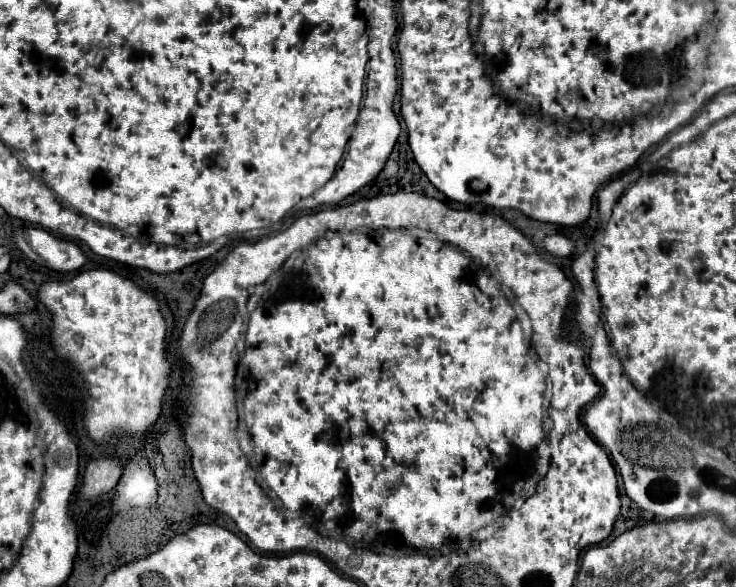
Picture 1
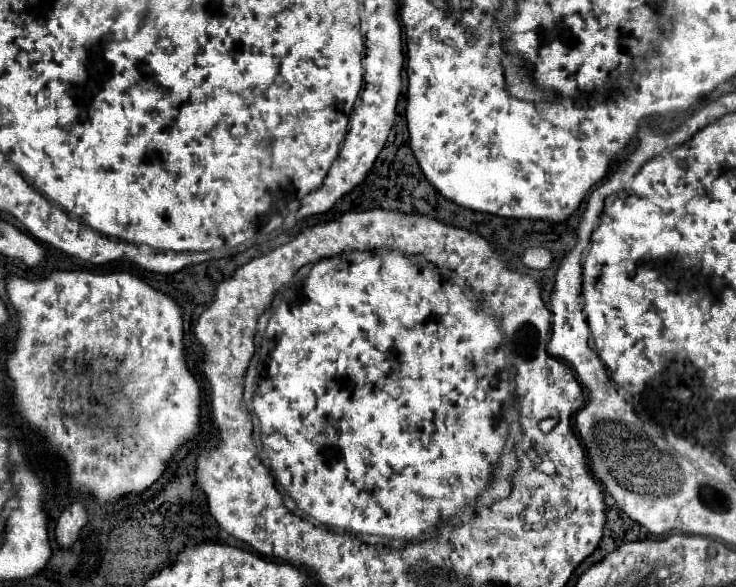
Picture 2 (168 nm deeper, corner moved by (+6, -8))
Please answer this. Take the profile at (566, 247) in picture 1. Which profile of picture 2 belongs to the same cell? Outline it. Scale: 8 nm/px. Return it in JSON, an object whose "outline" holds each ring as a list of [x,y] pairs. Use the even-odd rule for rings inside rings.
{"outline":[[[530,247],[522,255],[522,263],[530,269],[548,269],[552,263],[552,253],[544,247]]]}

